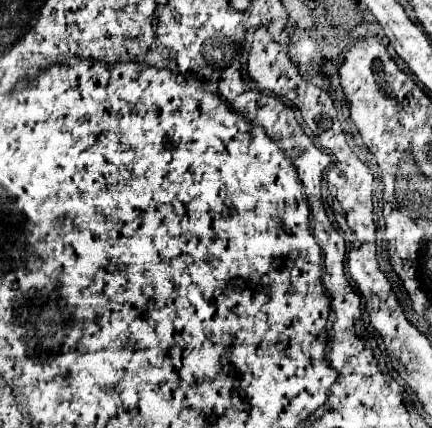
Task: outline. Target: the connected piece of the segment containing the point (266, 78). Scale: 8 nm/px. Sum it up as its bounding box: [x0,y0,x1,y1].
[247,31,343,147]

